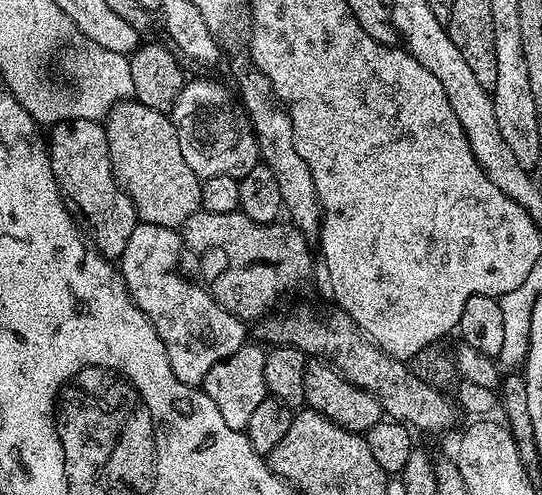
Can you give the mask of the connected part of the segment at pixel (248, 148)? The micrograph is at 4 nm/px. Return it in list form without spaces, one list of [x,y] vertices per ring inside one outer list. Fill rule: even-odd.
[[[186,80],[171,110],[173,126],[179,135],[179,148],[183,151],[183,159],[187,159],[187,167],[191,167],[191,171],[195,171],[201,179],[217,175],[239,179],[259,163],[253,124],[249,122],[249,117],[240,100],[235,96],[234,90],[230,86],[229,89],[217,81]]]

